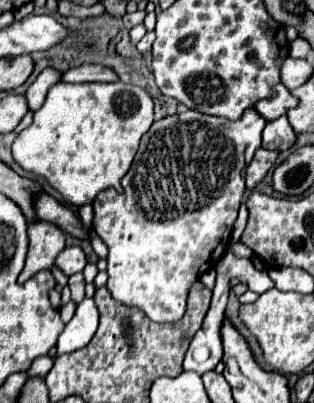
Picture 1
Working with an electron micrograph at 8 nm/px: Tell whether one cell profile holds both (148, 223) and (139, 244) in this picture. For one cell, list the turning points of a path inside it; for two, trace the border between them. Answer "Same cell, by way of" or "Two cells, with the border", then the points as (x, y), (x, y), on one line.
Same cell, by way of (149, 236)

